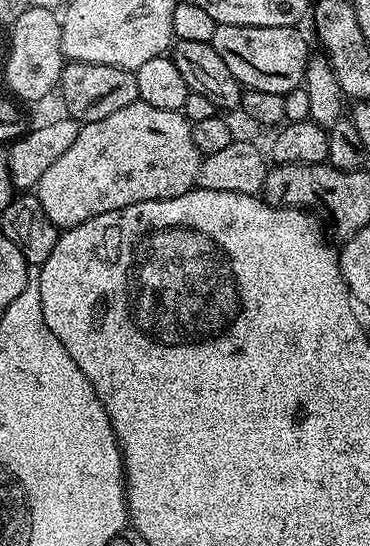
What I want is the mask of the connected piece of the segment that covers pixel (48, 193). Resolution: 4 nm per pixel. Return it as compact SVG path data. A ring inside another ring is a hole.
M137 101L126 105L126 109L118 109L118 113L110 113L110 117L102 117L102 121L83 124L78 137L74 137L74 145L70 145L70 149L42 173L34 194L56 228L77 227L82 221L90 221L90 217L126 209L126 205L178 197L193 190L201 158L200 150L194 145L192 124L181 112L154 109L154 105Z

